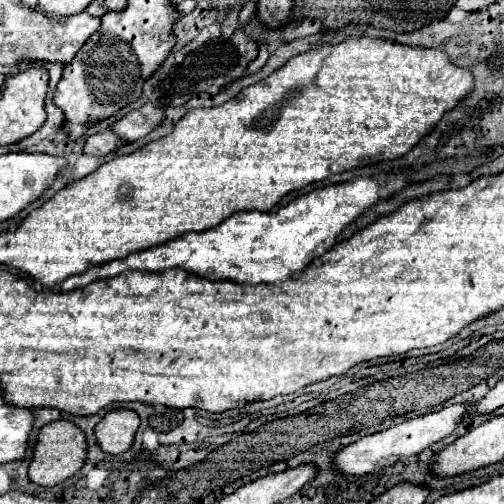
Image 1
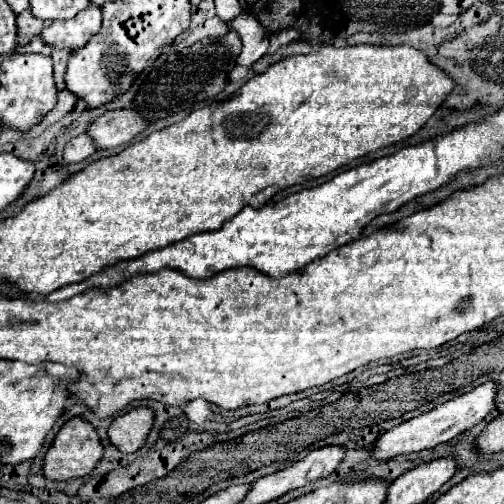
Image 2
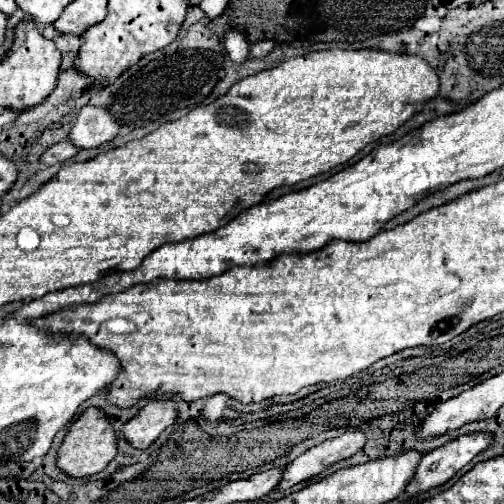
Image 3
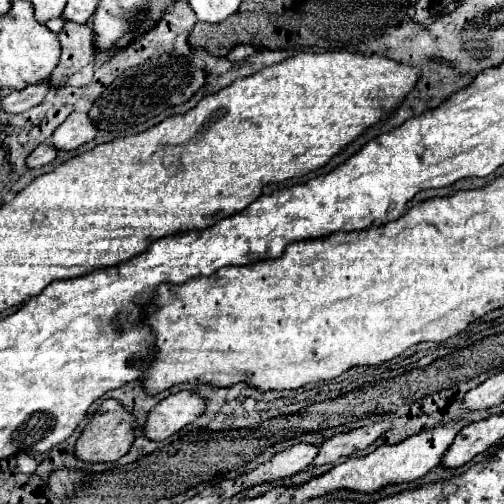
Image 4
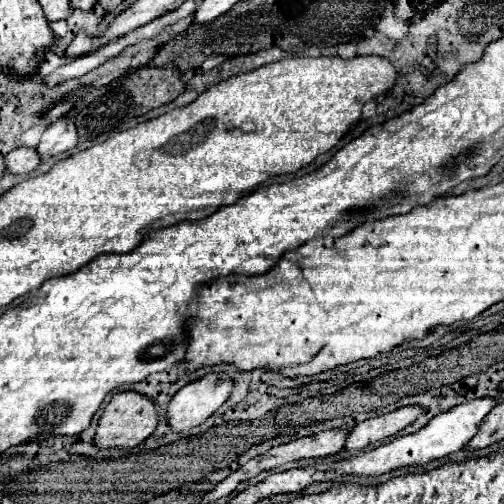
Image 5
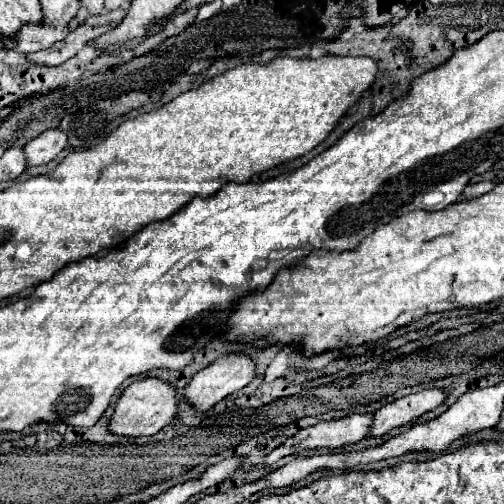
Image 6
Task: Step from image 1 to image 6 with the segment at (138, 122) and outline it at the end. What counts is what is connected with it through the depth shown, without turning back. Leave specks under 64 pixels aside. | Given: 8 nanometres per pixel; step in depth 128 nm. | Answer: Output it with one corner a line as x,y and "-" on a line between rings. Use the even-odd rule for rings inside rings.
46,130
32,138
24,146
26,154
26,166
42,166
54,160
66,146
66,134
62,130

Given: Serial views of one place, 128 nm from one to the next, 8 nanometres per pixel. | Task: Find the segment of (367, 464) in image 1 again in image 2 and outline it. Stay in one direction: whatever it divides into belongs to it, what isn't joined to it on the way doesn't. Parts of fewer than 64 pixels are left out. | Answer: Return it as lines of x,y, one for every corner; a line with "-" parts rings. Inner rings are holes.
494,380
484,382
482,386
470,390
464,394
464,398
452,398
450,404
440,404
430,412
424,412
392,430
388,430
386,434
382,434
376,442
374,442
374,456
378,460
390,460
394,456
400,454
410,454
410,452
420,452
424,448
434,448
442,442
452,440
454,436
458,436
460,432
476,426
480,420
484,420
494,408
496,408
496,394
498,394
498,384

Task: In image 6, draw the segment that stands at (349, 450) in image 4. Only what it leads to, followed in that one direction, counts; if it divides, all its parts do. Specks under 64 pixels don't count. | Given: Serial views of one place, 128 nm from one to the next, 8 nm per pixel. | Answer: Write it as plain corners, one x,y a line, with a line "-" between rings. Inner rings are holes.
428,388
420,390
416,394
408,394
404,398
398,398
386,406
382,406
376,412
376,420
372,424
370,436
382,436
390,432
392,428
404,426
416,418
420,418
424,412
430,412
438,408
446,400
446,390
444,388

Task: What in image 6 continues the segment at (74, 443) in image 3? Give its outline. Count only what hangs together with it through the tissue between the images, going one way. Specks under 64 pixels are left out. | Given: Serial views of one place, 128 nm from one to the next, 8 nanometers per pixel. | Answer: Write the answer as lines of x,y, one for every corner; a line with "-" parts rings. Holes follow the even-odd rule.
140,378
134,380
120,396
116,410
110,418
110,430
120,436
154,436
164,426
168,426
178,412
182,396
178,394
176,386
164,382
160,378

